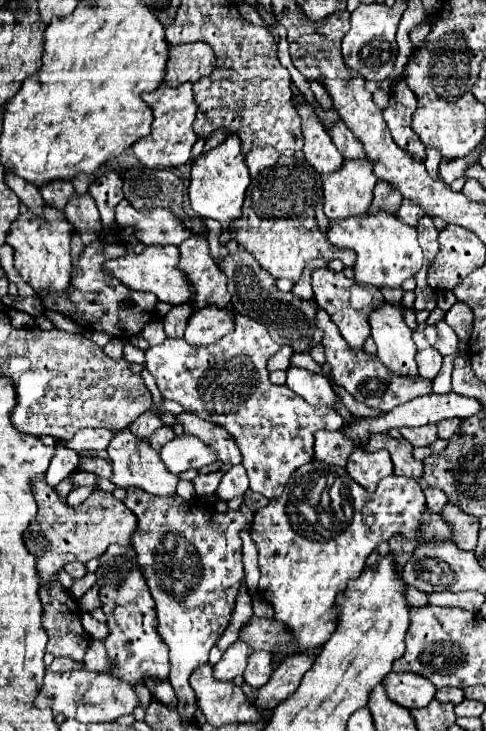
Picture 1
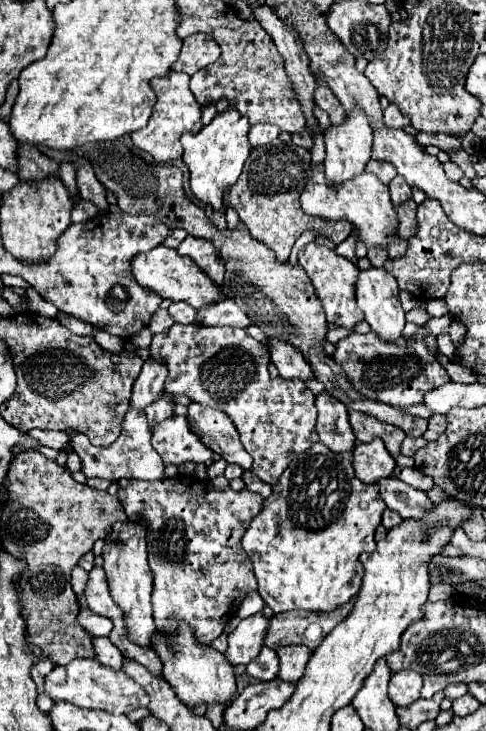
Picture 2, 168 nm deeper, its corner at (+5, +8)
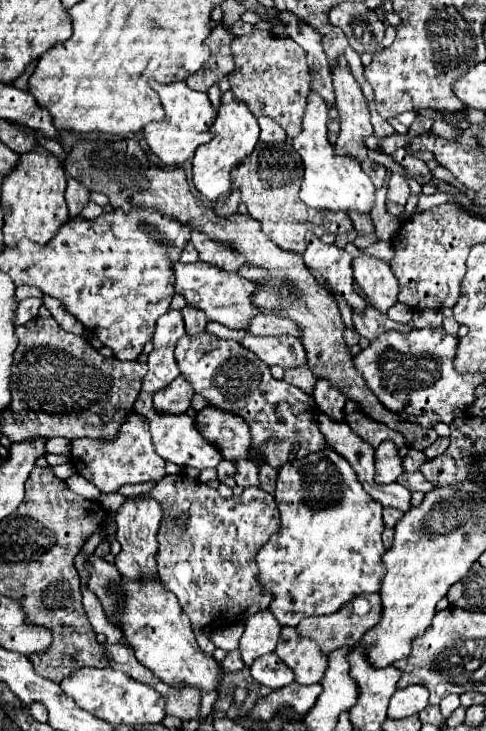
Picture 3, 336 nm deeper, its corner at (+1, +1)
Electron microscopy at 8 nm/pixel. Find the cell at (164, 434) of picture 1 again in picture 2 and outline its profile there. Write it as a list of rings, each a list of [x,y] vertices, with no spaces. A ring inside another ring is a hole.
[[[160,392],[160,396],[150,404],[150,408],[146,408],[146,416],[148,416],[148,424],[154,426],[158,424],[158,420],[166,420],[174,414],[174,396],[168,392]]]

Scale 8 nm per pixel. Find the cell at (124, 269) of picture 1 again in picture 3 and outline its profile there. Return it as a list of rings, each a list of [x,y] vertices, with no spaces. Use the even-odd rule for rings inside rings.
[[[196,261],[196,263],[172,263],[172,271],[176,277],[174,291],[186,299],[188,305],[198,307],[206,313],[208,321],[222,323],[230,329],[244,329],[246,323],[258,315],[258,309],[252,305],[252,293],[256,291],[256,285],[238,273],[224,273],[218,267],[212,267],[208,263]]]

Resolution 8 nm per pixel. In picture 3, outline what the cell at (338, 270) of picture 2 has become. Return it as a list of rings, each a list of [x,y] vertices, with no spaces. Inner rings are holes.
[[[310,233],[306,237],[304,263],[308,269],[320,273],[326,279],[330,293],[342,297],[352,311],[360,313],[368,307],[366,301],[354,291],[352,257],[344,249],[338,249],[336,245],[326,245]]]

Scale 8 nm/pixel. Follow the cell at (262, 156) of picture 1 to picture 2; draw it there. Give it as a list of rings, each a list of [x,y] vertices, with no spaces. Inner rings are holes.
[[[254,124],[254,126],[250,128],[250,134],[248,134],[252,146],[268,144],[268,142],[272,142],[272,140],[278,138],[278,136],[280,136],[280,128],[274,126],[274,124]]]

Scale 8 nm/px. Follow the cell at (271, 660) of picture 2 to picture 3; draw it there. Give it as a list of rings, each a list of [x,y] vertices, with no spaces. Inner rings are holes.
[[[274,653],[256,659],[254,665],[250,667],[250,673],[258,683],[262,683],[270,689],[280,689],[280,687],[294,681],[294,675],[292,675],[290,667],[286,667],[278,659],[278,655],[274,655]]]

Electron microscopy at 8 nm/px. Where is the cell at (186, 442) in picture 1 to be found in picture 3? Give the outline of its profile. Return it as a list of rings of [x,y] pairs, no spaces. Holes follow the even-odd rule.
[[[140,393],[136,403],[134,403],[134,411],[144,415],[150,421],[150,433],[152,433],[152,443],[156,453],[170,463],[176,463],[180,467],[196,467],[196,469],[206,469],[206,467],[216,467],[220,463],[220,453],[218,449],[206,441],[194,427],[194,419],[188,417],[186,413],[182,415],[170,415],[170,413],[156,413],[152,403],[148,401],[150,395]]]

